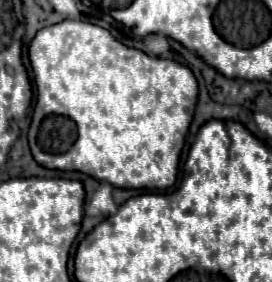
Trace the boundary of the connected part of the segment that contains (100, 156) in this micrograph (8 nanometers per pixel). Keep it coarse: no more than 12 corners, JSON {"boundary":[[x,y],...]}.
{"boundary":[[42,28],[28,144],[116,188],[176,182],[190,68]]}

